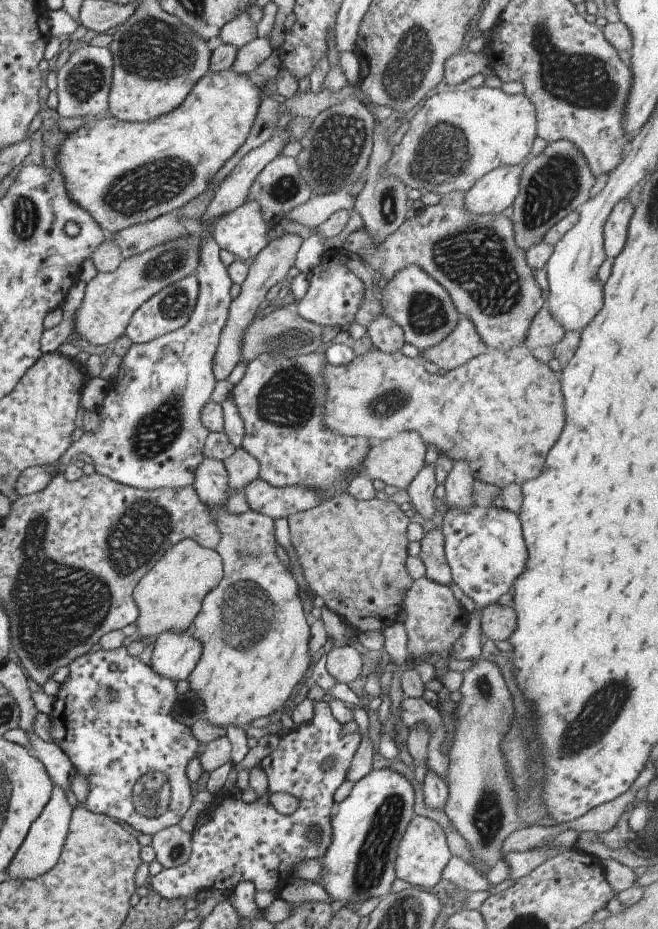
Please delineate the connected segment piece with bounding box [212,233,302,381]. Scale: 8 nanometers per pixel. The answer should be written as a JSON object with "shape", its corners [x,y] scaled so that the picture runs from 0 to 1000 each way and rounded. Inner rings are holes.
{"shape":[[[427,251],[424,256],[406,260],[403,265],[388,273],[375,282],[375,297],[366,306],[363,316],[354,321],[347,332],[345,347],[342,353],[336,354],[333,361],[333,370],[327,375],[327,383],[324,383],[324,407],[330,409],[342,409],[363,389],[366,381],[366,364],[375,355],[375,351],[381,349],[381,344],[388,342],[391,329],[400,325],[403,315],[412,308],[421,305],[432,305],[433,297],[439,293],[439,288],[447,286],[447,280],[459,257],[453,253],[444,251]]]}

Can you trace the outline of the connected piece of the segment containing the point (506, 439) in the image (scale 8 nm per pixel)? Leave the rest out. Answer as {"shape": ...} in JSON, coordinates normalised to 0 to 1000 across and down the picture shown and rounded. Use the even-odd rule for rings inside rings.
{"shape":[[[795,371],[771,379],[745,376],[673,405],[649,402],[634,385],[617,384],[608,379],[581,380],[565,374],[550,382],[538,382],[524,394],[494,390],[488,407],[497,420],[491,459],[503,465],[527,471],[558,471],[574,476],[597,471],[612,463],[628,463],[640,469],[646,483],[658,480],[666,489],[679,491],[687,497],[710,497],[713,504],[719,504],[723,517],[760,526],[774,521],[792,522],[795,517],[819,512],[828,489],[856,459],[850,404],[813,386]]]}

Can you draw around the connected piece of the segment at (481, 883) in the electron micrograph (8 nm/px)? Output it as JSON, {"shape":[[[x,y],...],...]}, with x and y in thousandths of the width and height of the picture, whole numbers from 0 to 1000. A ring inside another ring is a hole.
{"shape":[[[684,921],[679,930],[670,936],[670,945],[691,952],[698,958],[710,958],[713,961],[745,958],[751,955],[737,944],[725,941],[716,930],[710,926],[704,926],[701,921]]]}

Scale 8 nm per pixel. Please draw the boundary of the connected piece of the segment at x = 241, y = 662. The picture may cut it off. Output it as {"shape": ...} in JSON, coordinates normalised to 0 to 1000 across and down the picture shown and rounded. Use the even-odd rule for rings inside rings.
{"shape":[[[309,493],[302,497],[293,508],[292,524],[333,571],[333,583],[327,593],[336,601],[337,619],[330,631],[307,646],[307,652],[292,668],[290,685],[305,693],[305,704],[283,730],[284,743],[295,744],[307,753],[309,775],[315,775],[316,779],[331,784],[354,780],[372,788],[381,776],[430,762],[445,741],[460,730],[470,717],[467,693],[471,674],[460,663],[448,623],[418,596],[415,559],[381,549],[360,555],[342,551],[350,525],[345,523],[342,503],[330,493]]]}

